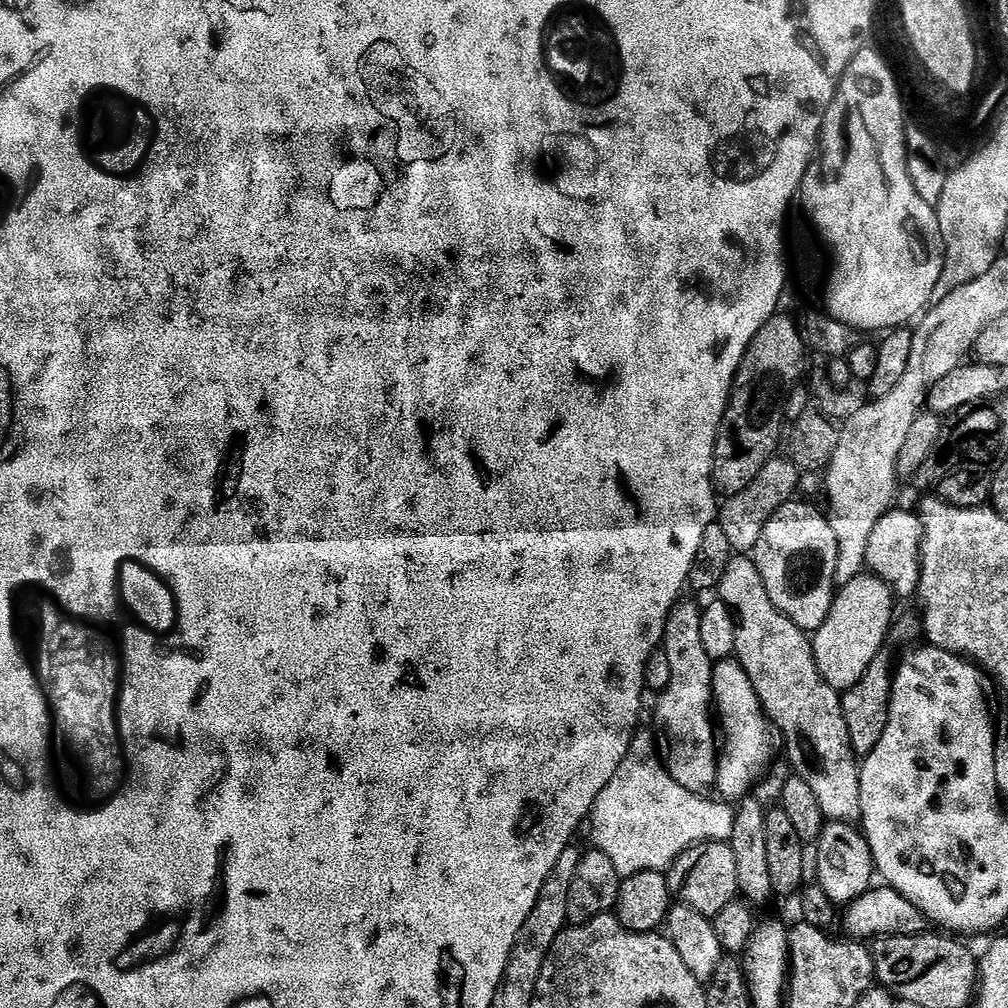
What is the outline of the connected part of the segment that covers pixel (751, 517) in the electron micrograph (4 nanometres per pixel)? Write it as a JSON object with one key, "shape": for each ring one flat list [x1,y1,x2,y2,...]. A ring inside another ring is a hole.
{"shape":[[769,459,764,469,746,486,746,490,727,497,728,501,721,503,718,508,718,522,722,526,722,534,726,534,733,553,748,554,755,549,758,538,762,538,762,530,766,522,777,512,787,500,797,495,796,487,800,484,801,469,792,463,791,459]]}

